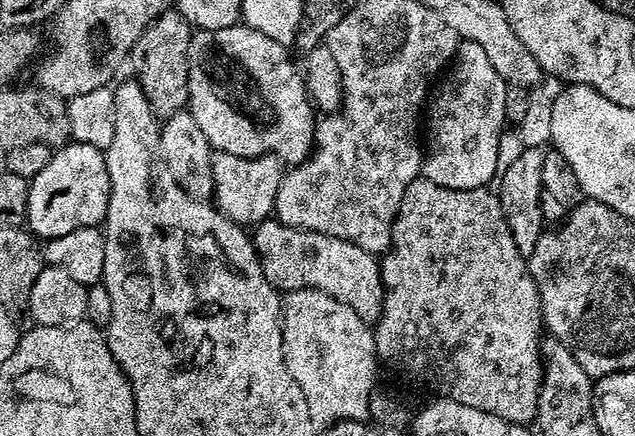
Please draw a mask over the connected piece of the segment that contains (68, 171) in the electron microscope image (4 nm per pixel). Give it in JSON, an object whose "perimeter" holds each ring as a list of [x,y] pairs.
{"perimeter":[[[70,142],[56,149],[43,171],[29,181],[25,215],[28,231],[48,242],[80,228],[97,228],[108,214],[110,194],[104,151]]]}

